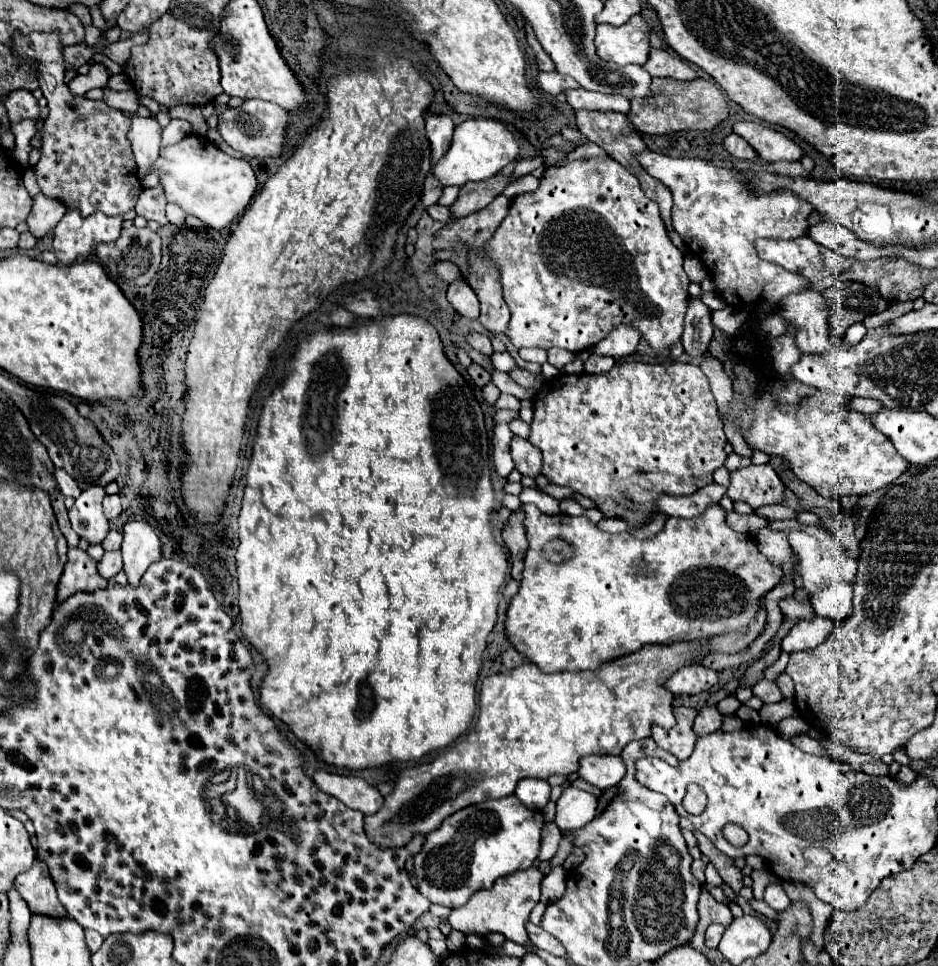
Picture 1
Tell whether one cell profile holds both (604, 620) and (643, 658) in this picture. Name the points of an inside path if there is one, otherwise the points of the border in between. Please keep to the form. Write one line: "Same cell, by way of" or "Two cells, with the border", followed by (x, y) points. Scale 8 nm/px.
Two cells, with the border (578, 671), (595, 671), (600, 668), (602, 663), (635, 653), (638, 649), (649, 644), (671, 645), (678, 644), (679, 642), (689, 643), (695, 641)

